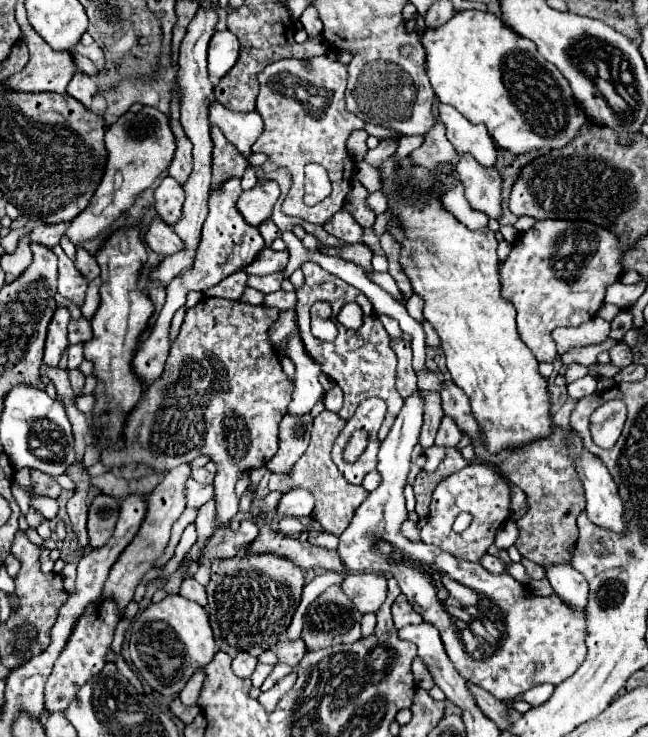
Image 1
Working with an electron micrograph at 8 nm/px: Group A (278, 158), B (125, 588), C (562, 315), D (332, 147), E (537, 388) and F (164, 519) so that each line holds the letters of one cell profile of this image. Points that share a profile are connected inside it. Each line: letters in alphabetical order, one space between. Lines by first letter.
A D
B F
C
E

